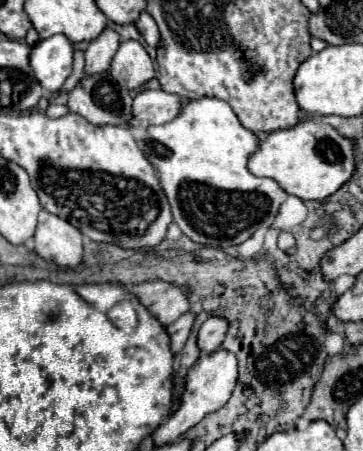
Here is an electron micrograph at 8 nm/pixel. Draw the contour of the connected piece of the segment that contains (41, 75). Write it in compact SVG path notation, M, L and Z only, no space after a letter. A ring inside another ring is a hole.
M52 35L38 41L30 53L30 65L36 79L46 91L58 91L66 77L72 73L74 45L64 35Z

